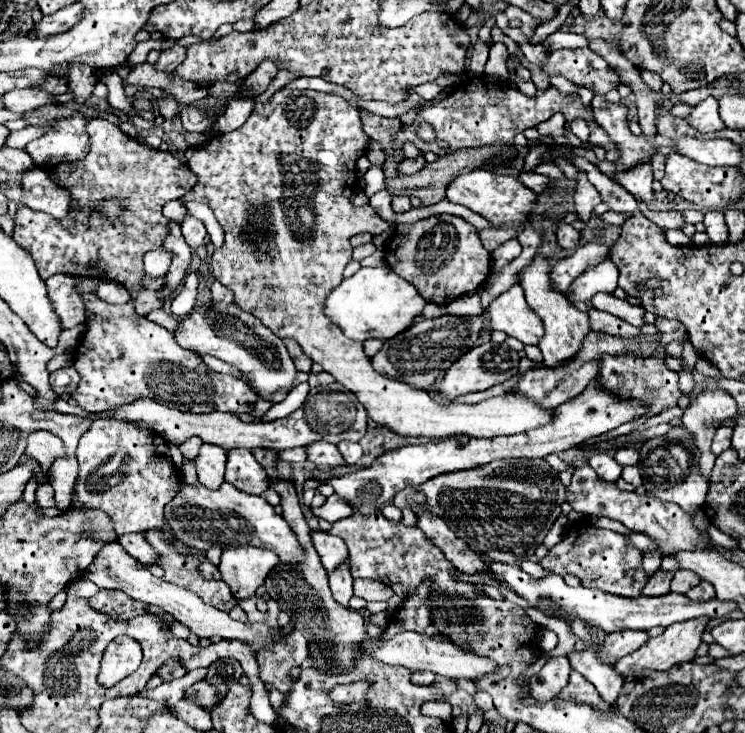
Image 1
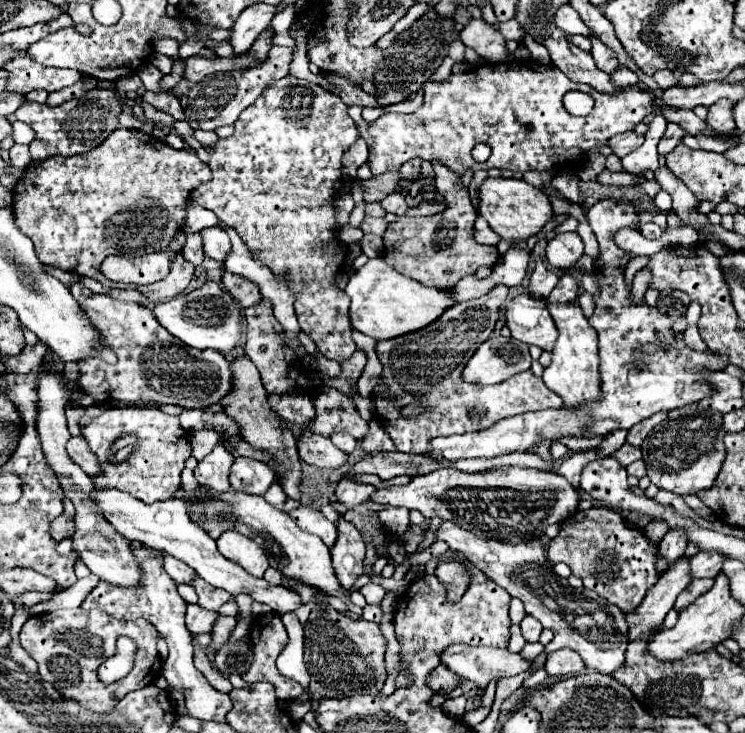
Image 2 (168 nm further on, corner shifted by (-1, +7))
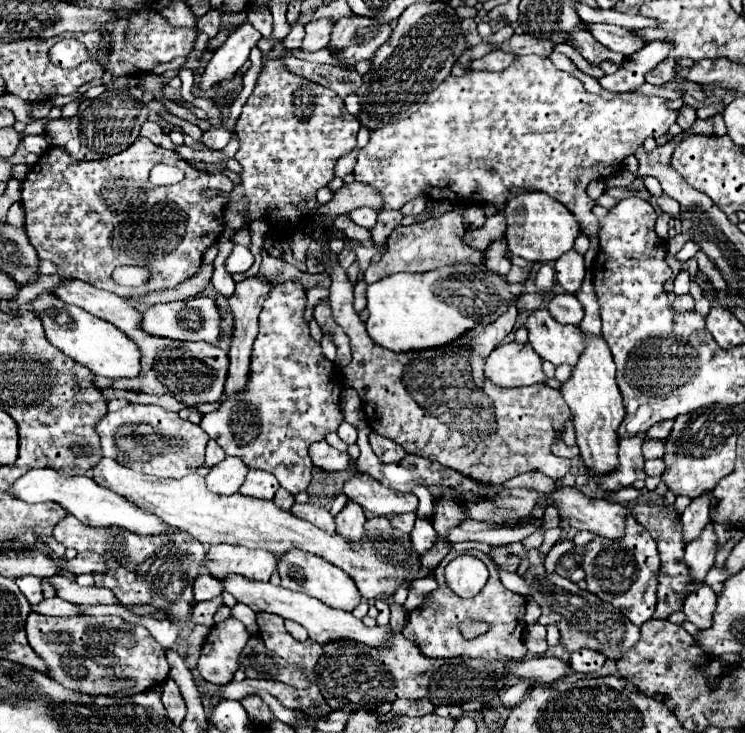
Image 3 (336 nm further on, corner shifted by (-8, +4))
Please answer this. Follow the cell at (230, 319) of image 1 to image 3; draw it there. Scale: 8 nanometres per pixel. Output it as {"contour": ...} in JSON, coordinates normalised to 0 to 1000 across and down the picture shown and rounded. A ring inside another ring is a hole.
{"contour":[[[260,404],[242,412],[226,412],[226,415],[207,415],[191,428],[191,447],[199,456],[234,461],[234,464],[255,464],[255,467],[277,467],[277,469],[293,469],[295,467],[295,423],[290,417],[287,407],[279,404]]]}

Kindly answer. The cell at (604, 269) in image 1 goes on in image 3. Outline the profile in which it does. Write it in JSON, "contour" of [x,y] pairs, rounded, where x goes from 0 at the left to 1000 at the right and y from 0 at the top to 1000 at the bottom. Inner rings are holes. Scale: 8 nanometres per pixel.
{"contour":[[[762,398],[746,401],[738,409],[736,423],[744,431],[744,437],[749,437],[752,442],[770,442],[770,445],[776,445],[781,431],[784,431],[784,423],[781,423],[781,415],[776,412],[776,407],[770,401],[762,401]]]}

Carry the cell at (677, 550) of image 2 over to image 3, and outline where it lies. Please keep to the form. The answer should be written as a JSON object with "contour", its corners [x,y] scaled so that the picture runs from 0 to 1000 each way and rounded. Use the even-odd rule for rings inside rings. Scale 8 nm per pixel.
{"contour":[[[953,674],[932,679],[929,688],[918,696],[918,701],[913,704],[918,742],[926,742],[929,737],[934,737],[942,729],[942,723],[953,712],[953,701],[950,698],[953,698]]]}

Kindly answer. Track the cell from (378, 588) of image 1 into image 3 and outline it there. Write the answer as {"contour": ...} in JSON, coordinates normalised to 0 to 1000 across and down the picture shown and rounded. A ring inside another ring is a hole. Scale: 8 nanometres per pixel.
{"contour":[[[577,782],[570,789],[558,790],[553,794],[549,804],[548,814],[541,825],[546,834],[561,829],[573,810],[588,801],[583,784]]]}

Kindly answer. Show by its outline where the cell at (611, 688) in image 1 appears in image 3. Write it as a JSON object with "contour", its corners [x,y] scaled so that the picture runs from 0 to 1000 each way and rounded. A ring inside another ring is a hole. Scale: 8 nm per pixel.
{"contour":[[[687,739],[677,745],[682,756],[695,759],[698,764],[709,764],[709,778],[703,783],[706,797],[711,799],[711,810],[706,819],[717,819],[728,829],[725,851],[741,851],[749,854],[754,870],[752,879],[762,889],[773,889],[779,884],[792,884],[797,889],[811,892],[816,900],[832,900],[840,887],[846,887],[856,870],[859,870],[859,857],[848,851],[830,829],[808,821],[800,810],[789,805],[779,805],[770,794],[762,789],[749,786],[746,780],[733,780],[730,775],[730,756],[722,748],[706,748],[701,739]]]}

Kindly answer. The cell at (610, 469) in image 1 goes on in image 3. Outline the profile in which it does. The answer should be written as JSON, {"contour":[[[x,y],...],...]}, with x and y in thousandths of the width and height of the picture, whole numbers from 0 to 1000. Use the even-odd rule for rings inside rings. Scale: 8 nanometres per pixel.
{"contour":[[[864,600],[862,622],[864,622],[864,628],[875,628],[875,625],[891,622],[891,600]]]}

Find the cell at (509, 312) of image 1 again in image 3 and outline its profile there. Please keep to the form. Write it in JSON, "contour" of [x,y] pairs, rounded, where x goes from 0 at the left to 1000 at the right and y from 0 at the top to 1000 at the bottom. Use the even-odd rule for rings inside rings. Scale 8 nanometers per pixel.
{"contour":[[[733,420],[717,423],[709,431],[706,450],[709,469],[722,480],[725,488],[738,491],[744,499],[773,497],[779,475],[784,475],[784,467],[779,464],[779,447],[746,439]]]}

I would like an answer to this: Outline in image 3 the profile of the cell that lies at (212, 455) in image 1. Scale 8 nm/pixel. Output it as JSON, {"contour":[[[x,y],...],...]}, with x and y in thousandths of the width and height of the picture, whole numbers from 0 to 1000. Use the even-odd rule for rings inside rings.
{"contour":[[[303,622],[298,630],[293,630],[290,636],[285,636],[279,641],[277,663],[287,674],[298,674],[298,677],[317,674],[322,660],[328,658],[330,644],[333,644],[333,638],[330,638],[330,633],[322,625]]]}

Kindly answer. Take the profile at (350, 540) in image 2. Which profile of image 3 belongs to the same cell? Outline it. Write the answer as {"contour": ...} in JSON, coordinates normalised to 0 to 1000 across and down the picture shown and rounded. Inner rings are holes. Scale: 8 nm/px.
{"contour":[[[467,685],[459,698],[451,704],[451,723],[456,731],[464,734],[464,739],[470,742],[472,750],[486,748],[486,734],[489,734],[489,696],[483,693],[483,688]]]}

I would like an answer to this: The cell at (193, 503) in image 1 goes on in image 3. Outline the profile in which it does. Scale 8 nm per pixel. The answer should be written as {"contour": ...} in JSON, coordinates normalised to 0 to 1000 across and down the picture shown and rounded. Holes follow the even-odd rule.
{"contour":[[[389,748],[376,764],[373,764],[373,783],[379,789],[379,799],[389,802],[389,805],[400,805],[408,808],[446,829],[456,829],[456,832],[475,832],[483,824],[483,808],[475,797],[475,791],[462,783],[454,772],[443,769],[440,764],[435,764],[432,759],[408,753],[403,748]]]}

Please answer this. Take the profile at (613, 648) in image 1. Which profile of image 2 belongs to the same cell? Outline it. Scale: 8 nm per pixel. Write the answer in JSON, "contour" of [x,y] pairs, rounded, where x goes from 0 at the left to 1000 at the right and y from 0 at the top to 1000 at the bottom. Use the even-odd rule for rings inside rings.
{"contour":[[[914,760],[909,771],[901,771],[893,782],[887,782],[885,793],[871,804],[863,823],[852,836],[842,839],[844,850],[844,872],[871,872],[874,855],[887,855],[893,839],[903,831],[909,812],[930,793],[925,787],[925,763]]]}

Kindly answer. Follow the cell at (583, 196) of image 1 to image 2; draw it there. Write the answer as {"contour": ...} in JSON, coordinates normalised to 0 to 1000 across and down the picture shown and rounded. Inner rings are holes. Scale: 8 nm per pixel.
{"contour":[[[812,271],[809,277],[799,277],[796,282],[791,282],[785,293],[788,293],[788,302],[791,302],[791,307],[793,307],[793,312],[796,312],[796,318],[799,318],[799,323],[801,323],[801,329],[804,329],[804,351],[801,351],[801,356],[799,356],[799,378],[801,378],[801,383],[804,383],[804,397],[796,402],[799,427],[796,427],[796,432],[791,435],[791,443],[804,454],[804,487],[807,487],[807,501],[804,501],[804,503],[807,503],[807,536],[809,536],[809,544],[801,547],[801,550],[785,550],[780,558],[769,558],[769,561],[764,561],[764,558],[756,555],[756,558],[732,558],[732,561],[699,563],[699,566],[691,566],[691,569],[683,569],[683,572],[672,572],[672,574],[667,574],[662,583],[648,585],[648,588],[624,591],[624,593],[587,596],[587,599],[579,602],[579,607],[581,607],[581,615],[576,618],[579,626],[600,626],[600,629],[638,626],[638,623],[651,623],[651,626],[656,626],[656,623],[667,623],[667,621],[678,621],[678,618],[691,618],[691,615],[713,615],[713,613],[718,610],[721,602],[750,602],[753,596],[761,596],[761,593],[766,593],[766,596],[804,596],[804,593],[815,593],[815,591],[820,591],[820,588],[826,588],[826,585],[839,585],[839,588],[844,588],[850,580],[855,580],[858,574],[874,569],[877,563],[885,563],[885,561],[903,561],[903,558],[909,558],[909,555],[917,555],[917,553],[941,547],[941,544],[946,544],[946,542],[952,542],[952,539],[957,536],[957,528],[952,525],[952,517],[946,514],[946,509],[949,509],[949,506],[970,506],[970,503],[979,498],[976,487],[973,487],[973,484],[962,484],[962,482],[957,482],[957,479],[933,479],[933,476],[922,473],[919,465],[917,465],[917,454],[906,454],[906,452],[903,452],[903,435],[901,435],[901,432],[895,432],[893,427],[887,427],[887,424],[879,422],[879,419],[871,419],[866,411],[858,411],[858,413],[850,413],[850,411],[847,411],[847,392],[842,392],[842,386],[836,383],[836,378],[839,378],[836,372],[839,372],[839,364],[842,364],[842,359],[847,356],[847,351],[852,351],[852,348],[844,348],[844,345],[839,345],[836,340],[831,340],[831,337],[826,334],[826,318],[828,318],[831,312],[836,312],[836,310],[858,312],[858,310],[855,310],[855,307],[858,307],[858,288],[852,285],[852,280],[850,280],[847,274],[836,274],[836,271]],[[868,468],[877,468],[877,471],[890,468],[890,476],[885,476],[885,479],[877,482],[877,484],[860,482],[860,471],[868,471]]]}

